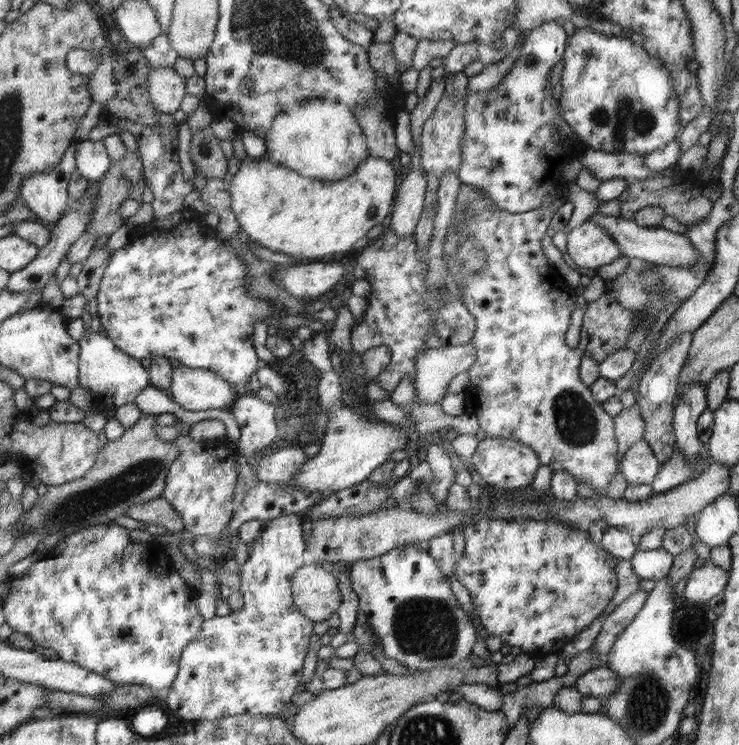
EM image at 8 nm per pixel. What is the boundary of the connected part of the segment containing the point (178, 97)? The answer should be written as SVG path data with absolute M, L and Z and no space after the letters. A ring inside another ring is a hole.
M174 67L150 68L148 89L155 110L173 114L180 110L180 102L186 96L186 78L176 74Z

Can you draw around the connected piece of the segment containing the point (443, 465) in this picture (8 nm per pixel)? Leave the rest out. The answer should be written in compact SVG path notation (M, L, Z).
M442 444L428 445L426 462L430 464L432 472L434 472L434 481L429 487L429 492L434 500L439 503L445 503L448 488L456 483L456 472L452 464L450 454L442 448Z

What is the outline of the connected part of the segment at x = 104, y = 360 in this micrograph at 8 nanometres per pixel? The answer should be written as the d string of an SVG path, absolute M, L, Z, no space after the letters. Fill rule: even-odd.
M90 327L80 339L80 386L94 395L94 405L100 410L134 403L134 399L150 385L148 368L138 359L120 350L112 339Z

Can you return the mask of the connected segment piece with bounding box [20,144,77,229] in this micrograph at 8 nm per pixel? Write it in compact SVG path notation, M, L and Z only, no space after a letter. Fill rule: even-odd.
M72 144L71 148L67 149L67 155L63 157L63 161L59 164L59 167L54 172L42 172L42 174L30 174L28 178L22 180L22 188L20 188L20 198L22 205L26 208L30 208L30 212L49 229L53 229L60 220L60 217L68 209L68 200L70 200L70 194L66 189L70 182L70 175L76 169L76 150L77 144Z

